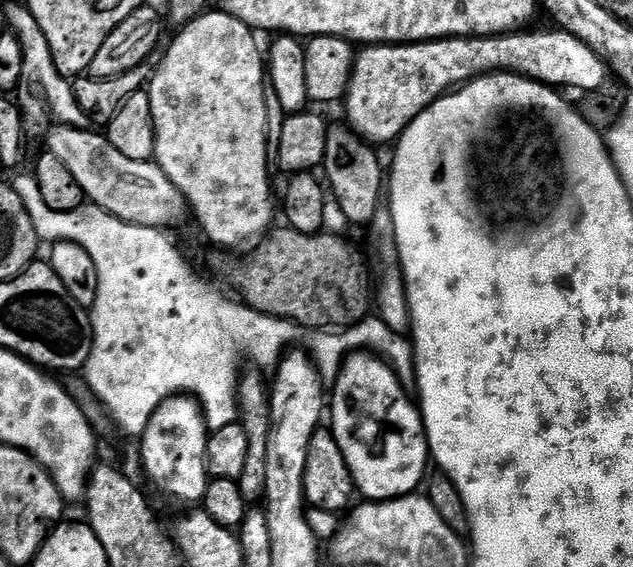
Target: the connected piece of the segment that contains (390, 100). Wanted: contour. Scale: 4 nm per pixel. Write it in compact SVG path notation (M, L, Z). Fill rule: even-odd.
M462 35L448 39L429 39L426 43L383 43L369 45L356 52L349 87L345 90L343 106L349 118L348 126L354 135L360 135L366 143L389 143L401 138L411 121L423 113L442 95L466 84L480 75L495 72L495 35Z

